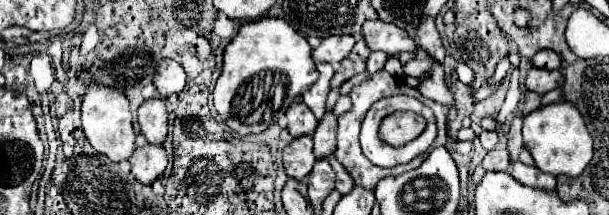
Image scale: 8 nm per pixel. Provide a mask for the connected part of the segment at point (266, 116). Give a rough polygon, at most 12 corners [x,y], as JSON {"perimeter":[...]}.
{"perimeter":[[281,18],[227,44],[213,96],[237,134],[259,134],[319,78]]}

